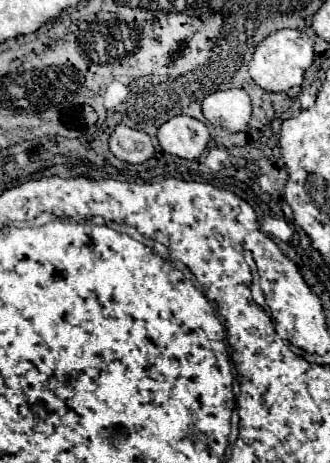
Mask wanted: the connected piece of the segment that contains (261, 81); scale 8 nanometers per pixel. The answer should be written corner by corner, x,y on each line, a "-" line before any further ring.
281,29
265,37
255,47
253,61
249,63
249,75
265,91
287,91
303,83
303,75
311,67
311,63
313,63
313,39
297,29

